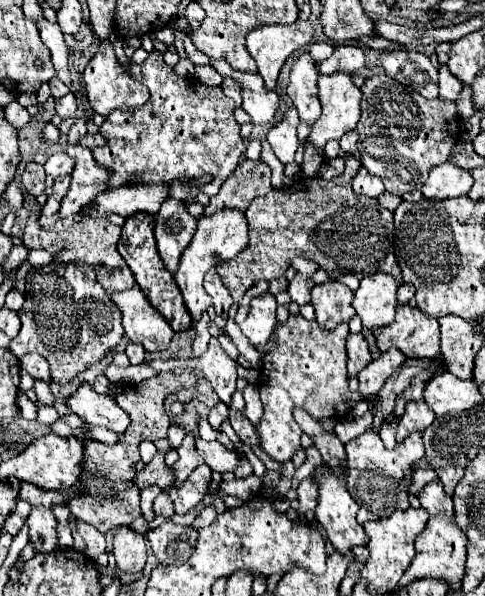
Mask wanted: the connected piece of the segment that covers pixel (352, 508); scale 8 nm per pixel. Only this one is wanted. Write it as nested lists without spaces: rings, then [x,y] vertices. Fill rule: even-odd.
[[[322,463],[314,469],[312,477],[314,477],[314,481],[318,481],[318,495],[320,495],[318,507],[316,507],[316,521],[326,529],[328,539],[334,545],[334,549],[340,553],[348,553],[354,545],[366,545],[368,537],[364,533],[364,527],[356,521],[356,513],[360,507],[346,489],[346,475],[334,473],[334,471],[330,471],[330,465]]]

